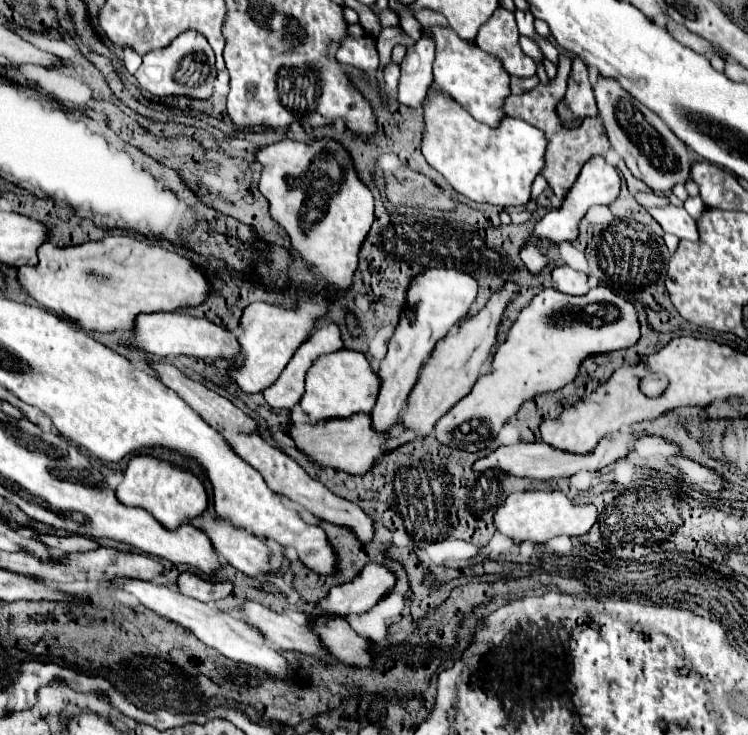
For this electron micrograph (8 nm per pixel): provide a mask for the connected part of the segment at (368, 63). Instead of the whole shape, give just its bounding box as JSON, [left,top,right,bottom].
[335,25,379,71]

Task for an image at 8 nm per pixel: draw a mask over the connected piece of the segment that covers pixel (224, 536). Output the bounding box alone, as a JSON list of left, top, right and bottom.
[199,515,273,577]

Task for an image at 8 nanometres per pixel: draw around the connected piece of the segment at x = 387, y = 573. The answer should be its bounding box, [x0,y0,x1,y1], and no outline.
[319,563,397,617]

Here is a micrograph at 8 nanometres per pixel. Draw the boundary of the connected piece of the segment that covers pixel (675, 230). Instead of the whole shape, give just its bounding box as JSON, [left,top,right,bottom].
[645,205,699,241]

